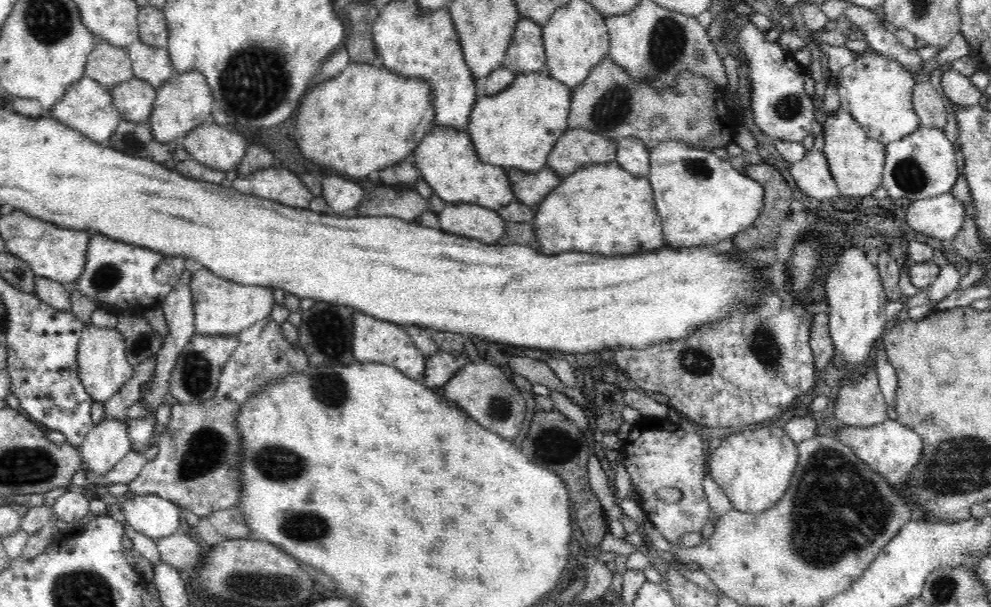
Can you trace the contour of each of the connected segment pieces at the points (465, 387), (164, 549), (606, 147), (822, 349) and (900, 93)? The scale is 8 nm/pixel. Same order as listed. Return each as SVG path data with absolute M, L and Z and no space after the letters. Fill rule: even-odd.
M477 360L466 363L443 387L440 393L448 400L456 403L465 410L478 424L486 430L500 434L506 440L512 440L520 434L524 414L526 414L526 401L520 394L510 378L502 372L500 367Z
M174 533L167 537L153 539L161 556L161 562L177 569L197 569L204 555L204 549L191 537Z
M576 128L560 136L547 158L547 166L563 178L579 172L590 164L607 164L617 158L617 141L606 139L596 132Z
M826 314L813 315L809 345L813 350L815 370L823 371L835 356L833 340L829 333L828 316Z
M868 49L862 54L856 55L855 60L843 66L838 74L837 91L840 97L841 108L847 110L873 140L878 140L886 146L896 142L896 140L902 140L902 138L916 133L921 127L912 102L912 90L914 90L917 82L910 74L910 71L902 67L898 60L886 58Z

